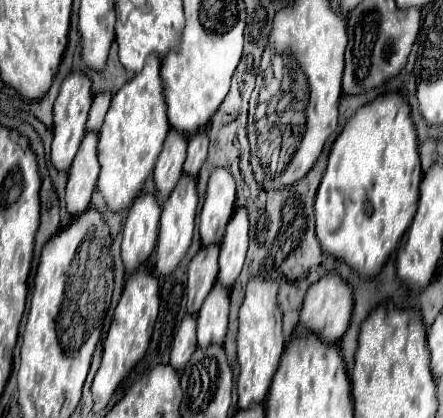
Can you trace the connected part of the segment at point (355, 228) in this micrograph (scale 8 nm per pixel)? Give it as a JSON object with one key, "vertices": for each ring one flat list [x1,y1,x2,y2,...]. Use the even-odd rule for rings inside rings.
{"vertices":[[393,92,361,106,347,120,341,134,337,136,327,160,327,170,317,190,315,220,317,238,321,242,323,252,345,260,353,270,357,270,363,276,375,276,385,264,387,256,395,250,403,232,411,224,411,218,415,216,419,200,419,182,419,142,407,100,401,94]]}

